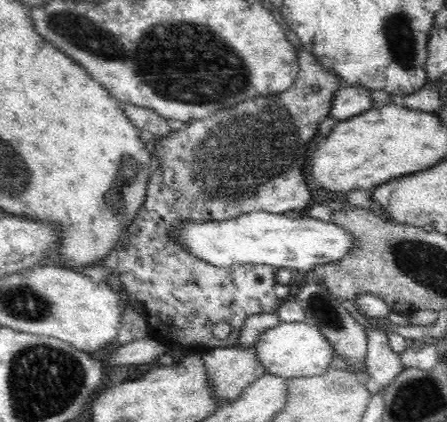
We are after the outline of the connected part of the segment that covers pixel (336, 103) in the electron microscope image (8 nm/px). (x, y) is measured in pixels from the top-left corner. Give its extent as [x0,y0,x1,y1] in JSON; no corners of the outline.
[329,86,372,121]

